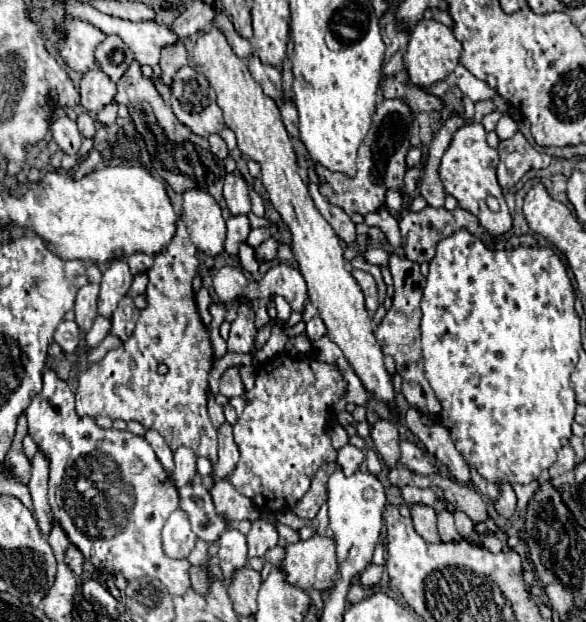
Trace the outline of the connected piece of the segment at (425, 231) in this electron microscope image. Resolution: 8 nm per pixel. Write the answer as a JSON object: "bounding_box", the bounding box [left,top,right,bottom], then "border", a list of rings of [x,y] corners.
{"bounding_box":[399,207,479,263],"border":[[[425,207],[421,213],[409,211],[409,213],[401,215],[399,229],[401,229],[401,237],[403,237],[405,257],[415,263],[425,263],[425,261],[433,259],[433,253],[437,253],[437,241],[451,237],[453,233],[457,233],[457,229],[469,229],[469,233],[477,233],[479,221],[475,215],[471,215],[469,211],[463,211],[459,207],[455,211],[447,211],[445,207],[439,207],[439,209]]]}

